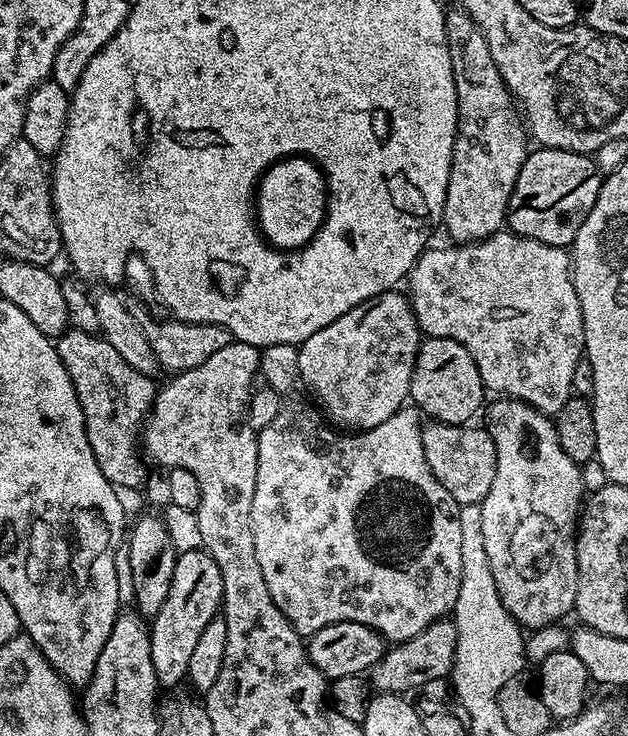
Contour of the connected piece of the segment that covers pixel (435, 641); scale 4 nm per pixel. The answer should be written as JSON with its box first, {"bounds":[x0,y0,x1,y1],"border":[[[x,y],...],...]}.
{"bounds":[370,619,458,694],"border":[[[455,619],[435,620],[430,626],[426,626],[426,630],[422,630],[422,634],[393,643],[385,651],[384,657],[374,665],[370,673],[371,687],[377,693],[412,694],[426,686],[426,682],[443,680],[451,673],[457,646],[458,630]]]}

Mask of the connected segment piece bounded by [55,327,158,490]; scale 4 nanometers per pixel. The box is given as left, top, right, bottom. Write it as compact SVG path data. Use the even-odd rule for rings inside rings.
M69 327L68 331L63 332L55 341L55 346L58 358L62 358L62 366L66 366L66 374L70 374L70 382L74 382L74 394L78 394L78 402L82 406L86 438L90 442L90 450L94 450L98 470L102 470L102 474L117 490L142 487L148 476L149 465L142 455L140 443L144 422L152 411L152 403L156 401L158 391L157 385L152 385L155 384L153 377L134 370L134 366L129 366L119 356L118 350L114 350L114 346L104 340L103 335L94 332L83 332Z

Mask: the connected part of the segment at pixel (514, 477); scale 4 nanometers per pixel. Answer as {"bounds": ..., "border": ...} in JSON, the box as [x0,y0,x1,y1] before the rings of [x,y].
{"bounds":[478,398,586,628],"border":[[[496,398],[492,405],[489,403],[488,422],[486,429],[490,438],[494,440],[494,446],[497,447],[497,476],[491,483],[490,492],[486,495],[478,507],[482,514],[482,538],[486,542],[486,559],[490,562],[490,570],[494,573],[494,586],[498,586],[498,594],[502,598],[502,606],[514,617],[516,623],[528,628],[544,628],[547,624],[552,624],[555,620],[563,618],[567,612],[571,613],[576,607],[576,595],[578,594],[578,562],[576,561],[576,533],[578,531],[578,521],[582,511],[582,505],[586,499],[582,474],[580,473],[581,465],[576,464],[562,450],[558,442],[555,423],[543,412],[532,408],[529,404],[524,404],[521,400],[509,400],[507,398]]]}

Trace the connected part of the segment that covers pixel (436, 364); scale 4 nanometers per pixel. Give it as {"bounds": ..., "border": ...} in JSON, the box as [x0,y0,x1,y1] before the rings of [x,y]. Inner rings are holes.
{"bounds":[410,336,486,425],"border":[[[437,336],[421,339],[414,362],[410,400],[429,421],[467,425],[473,419],[471,416],[479,410],[480,403],[481,408],[485,403],[484,396],[486,389],[482,374],[478,374],[478,366],[474,366],[474,358],[470,358],[470,350],[466,350],[462,342]]]}

